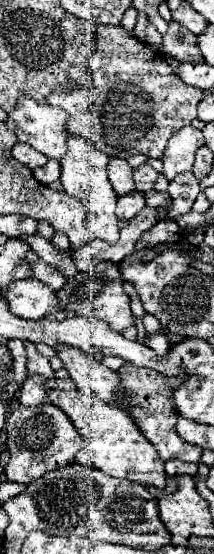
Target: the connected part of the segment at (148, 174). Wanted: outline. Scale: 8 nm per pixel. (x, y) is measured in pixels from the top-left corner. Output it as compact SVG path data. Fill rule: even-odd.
M139 165L133 169L133 175L135 175L135 183L137 183L137 191L149 191L153 189L155 185L155 179L157 179L157 171L151 167L151 165Z

